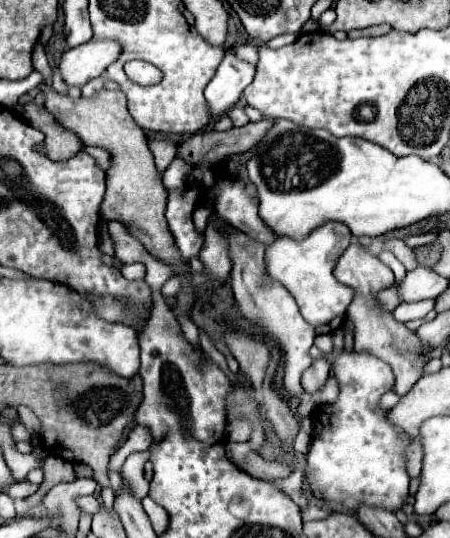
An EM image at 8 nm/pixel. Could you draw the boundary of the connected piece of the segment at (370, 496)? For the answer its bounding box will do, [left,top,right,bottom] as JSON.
[308,352,410,510]

